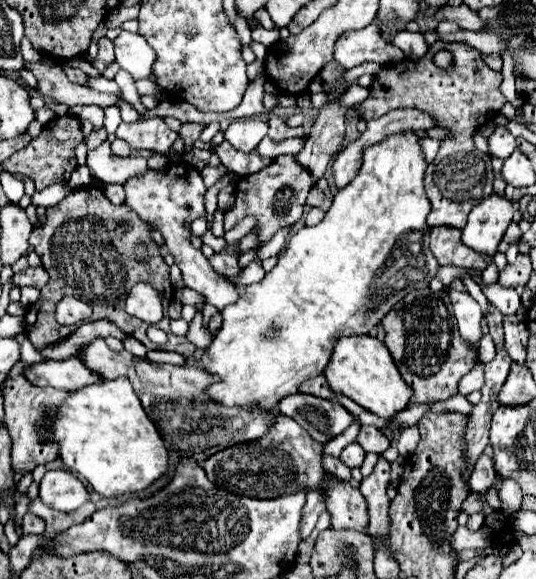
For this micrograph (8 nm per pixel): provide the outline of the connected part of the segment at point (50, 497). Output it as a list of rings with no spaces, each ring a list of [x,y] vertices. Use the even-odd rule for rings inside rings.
[[[57,469],[41,479],[39,497],[51,509],[73,511],[89,501],[89,489],[67,469]]]

